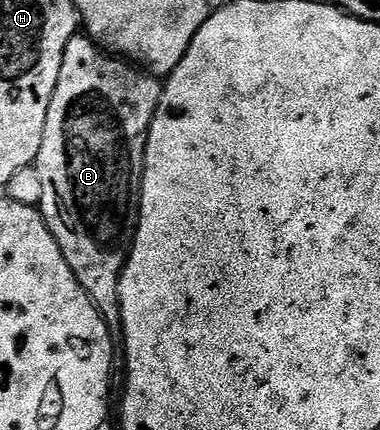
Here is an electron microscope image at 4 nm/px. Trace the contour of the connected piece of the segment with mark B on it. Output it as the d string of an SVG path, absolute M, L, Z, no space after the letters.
M87 35L72 36L66 46L66 54L62 58L62 70L58 74L58 86L54 90L54 98L50 102L50 110L46 114L46 130L42 134L42 150L34 165L42 177L42 202L38 207L44 216L46 226L50 226L50 234L54 234L74 278L78 278L82 290L86 290L86 294L92 300L92 305L100 311L100 315L103 316L109 329L112 330L120 328L120 275L128 261L128 254L132 250L132 240L136 237L136 225L140 219L140 183L144 177L144 151L152 119L156 117L156 111L160 105L161 91L162 84L157 77L109 54Z

